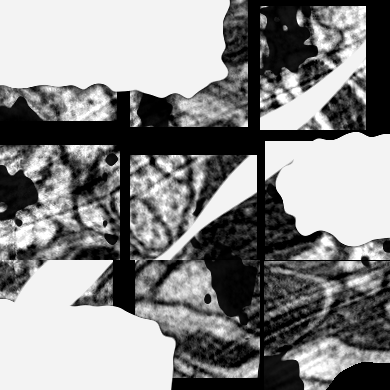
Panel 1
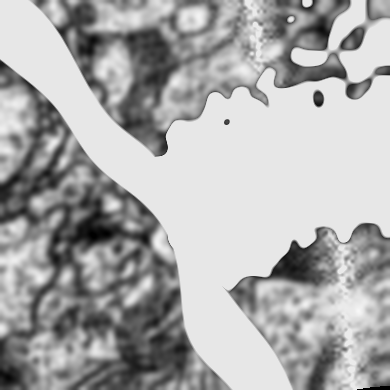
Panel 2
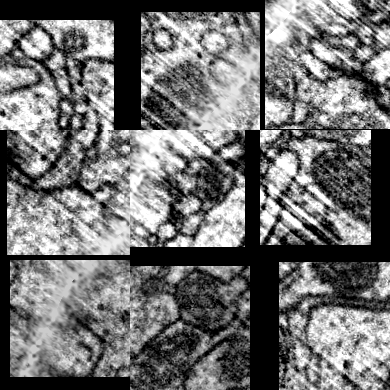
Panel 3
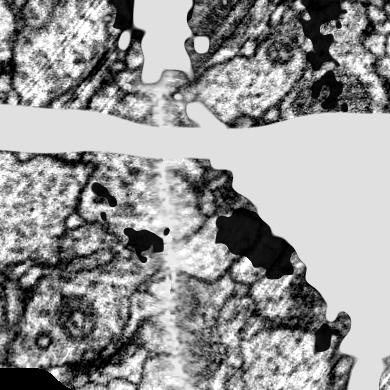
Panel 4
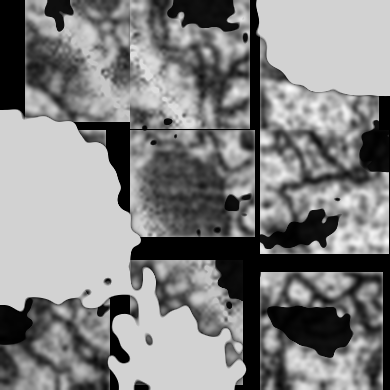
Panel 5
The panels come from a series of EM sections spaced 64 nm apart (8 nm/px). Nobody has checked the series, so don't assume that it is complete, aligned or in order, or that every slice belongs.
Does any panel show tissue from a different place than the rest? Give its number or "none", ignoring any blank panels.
1

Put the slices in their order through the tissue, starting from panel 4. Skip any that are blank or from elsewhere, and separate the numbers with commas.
4, 5, 3, 2

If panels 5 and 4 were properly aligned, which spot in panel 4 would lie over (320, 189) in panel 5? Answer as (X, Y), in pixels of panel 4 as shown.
(64, 166)

